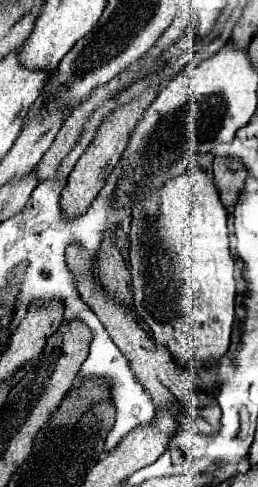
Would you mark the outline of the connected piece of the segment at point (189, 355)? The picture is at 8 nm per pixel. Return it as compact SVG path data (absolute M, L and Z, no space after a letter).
M192 166L186 174L166 180L166 184L150 196L140 194L138 204L132 210L130 226L130 270L134 284L134 308L138 316L150 326L156 344L168 348L172 358L180 362L182 370L190 370L190 364L198 360L202 366L216 366L218 358L228 352L236 320L236 258L230 250L230 236L218 190L212 178L198 166Z

